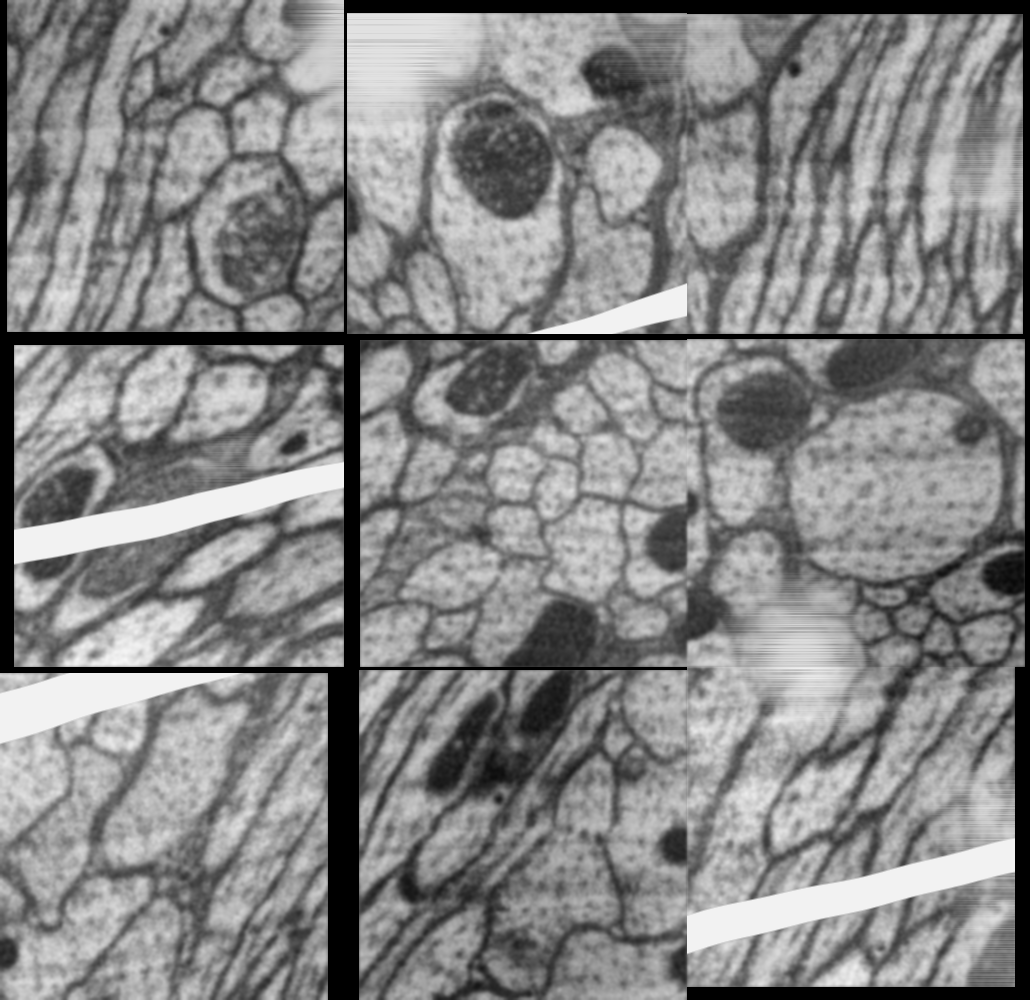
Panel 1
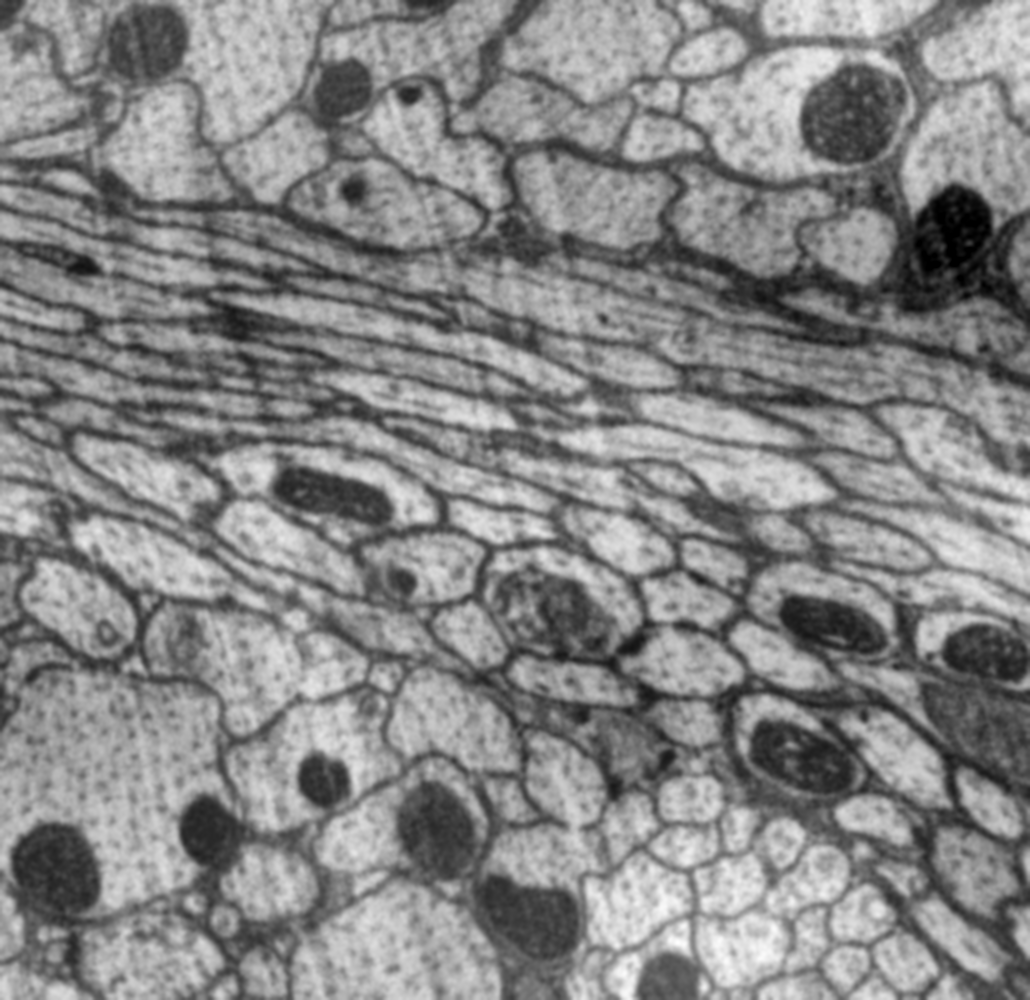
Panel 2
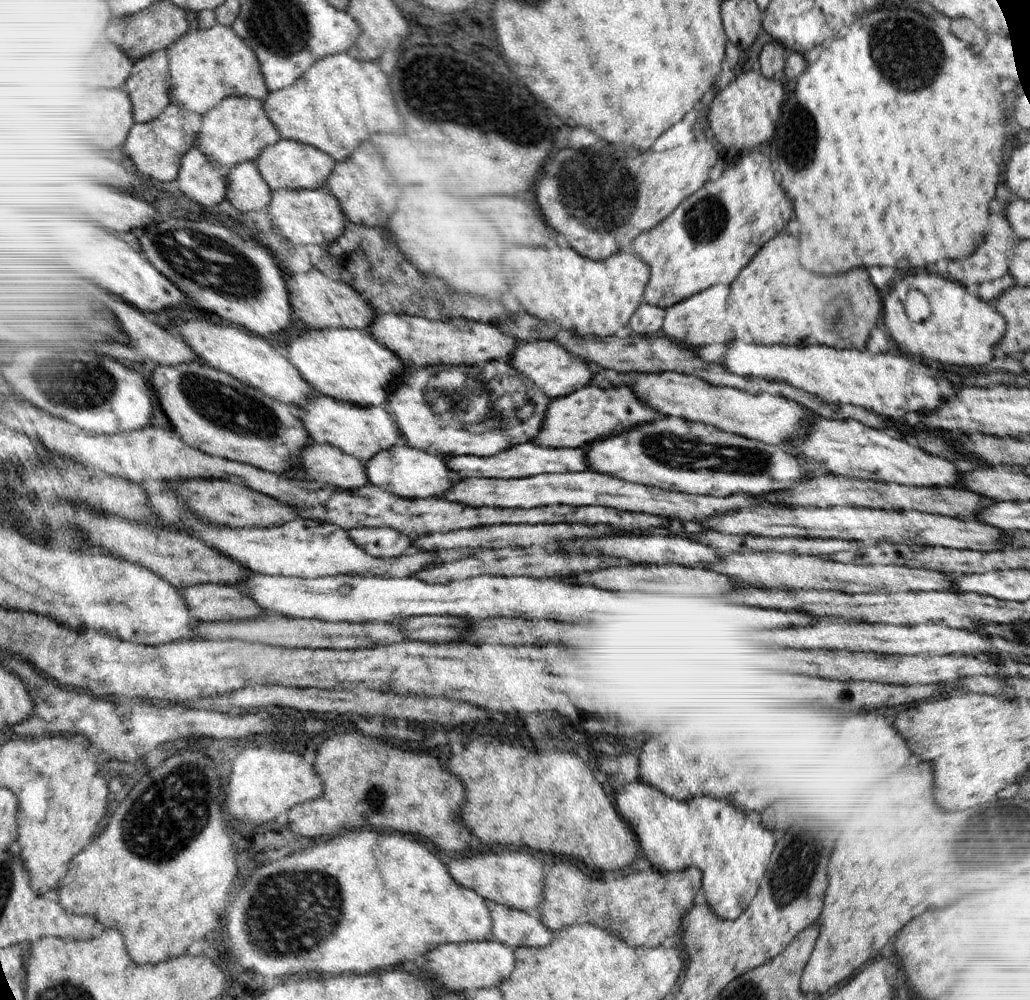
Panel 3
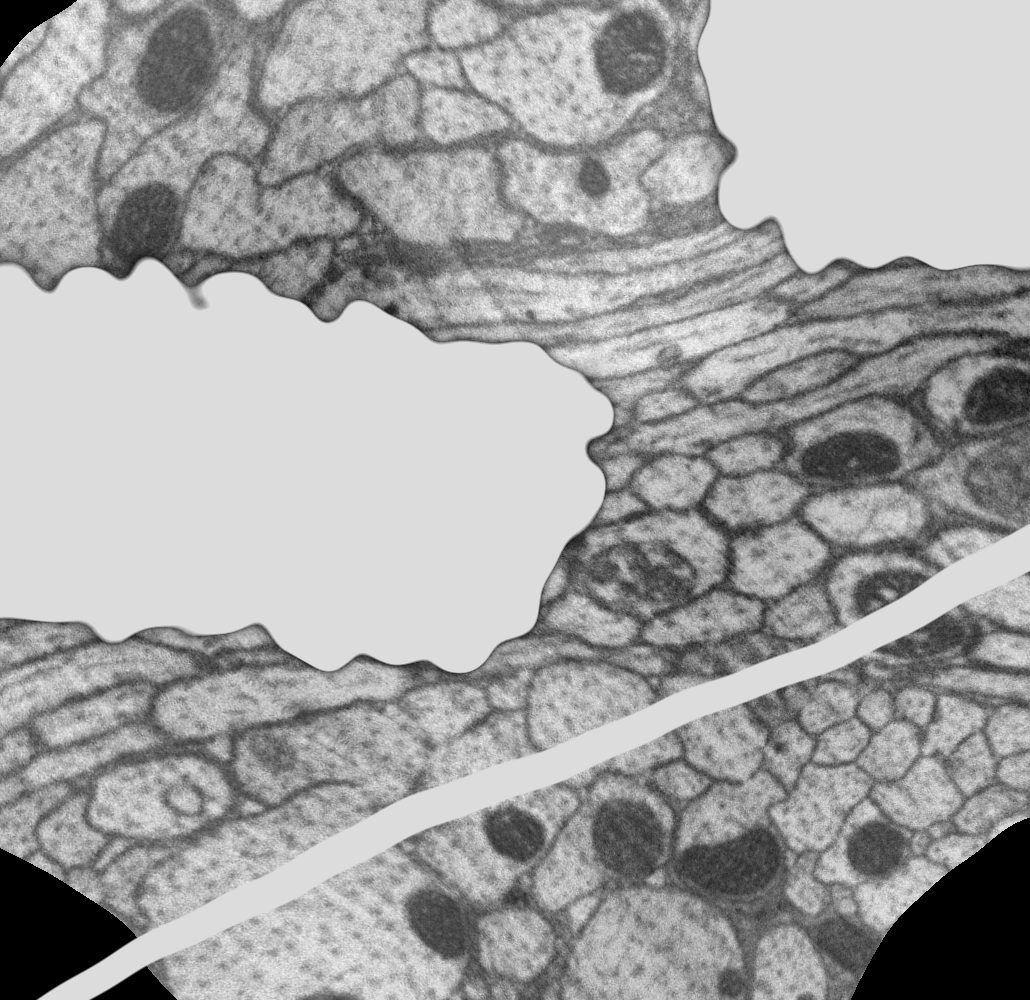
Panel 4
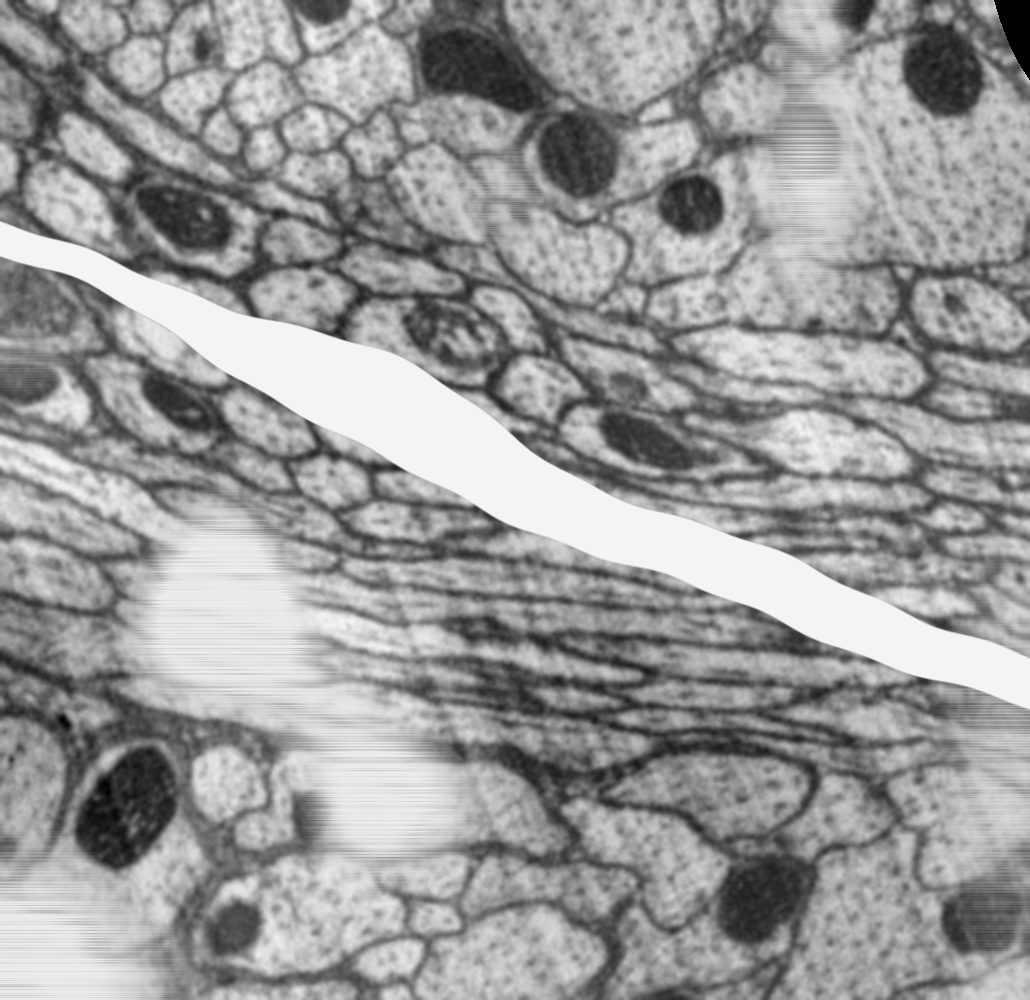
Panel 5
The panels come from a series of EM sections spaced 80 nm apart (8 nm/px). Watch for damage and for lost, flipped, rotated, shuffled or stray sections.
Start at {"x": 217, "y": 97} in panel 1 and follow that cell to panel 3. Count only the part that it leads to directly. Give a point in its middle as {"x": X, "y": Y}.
{"x": 334, "y": 466}

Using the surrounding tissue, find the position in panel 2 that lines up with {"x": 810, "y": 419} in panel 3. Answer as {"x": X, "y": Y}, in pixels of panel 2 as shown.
{"x": 229, "y": 530}

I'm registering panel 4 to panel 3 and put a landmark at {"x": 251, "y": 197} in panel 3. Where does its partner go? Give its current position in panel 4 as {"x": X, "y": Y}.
{"x": 870, "y": 702}

